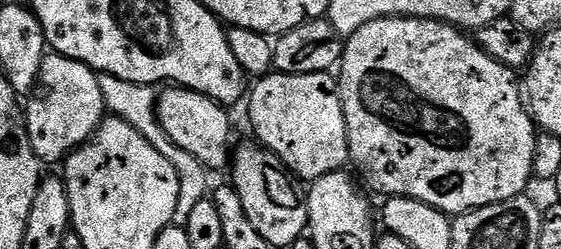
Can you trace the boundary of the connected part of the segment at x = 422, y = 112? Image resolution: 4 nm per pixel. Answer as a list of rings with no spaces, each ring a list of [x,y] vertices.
[[[415,16],[380,18],[376,22],[368,22],[368,26],[360,26],[356,34],[348,37],[342,50],[340,67],[336,72],[338,97],[342,99],[346,119],[346,141],[350,147],[350,160],[358,167],[359,174],[376,191],[383,192],[383,197],[403,196],[419,200],[454,218],[464,212],[508,202],[508,198],[523,195],[534,176],[534,151],[538,141],[534,118],[528,111],[519,77],[518,80],[514,77],[517,76],[515,69],[505,68],[503,64],[496,62],[478,43],[466,36],[469,35],[463,29],[442,20],[421,20]]]

